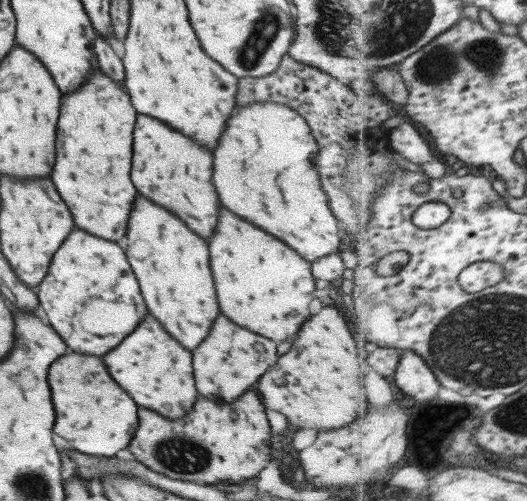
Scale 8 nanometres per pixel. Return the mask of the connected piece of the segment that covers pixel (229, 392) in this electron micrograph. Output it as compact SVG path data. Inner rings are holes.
M219 315L205 337L197 345L197 351L193 351L193 379L195 389L199 395L203 395L207 401L221 399L221 401L233 401L241 393L249 389L273 363L275 357L275 343L269 339L261 339L259 335L253 335L233 323L229 323L223 315Z

